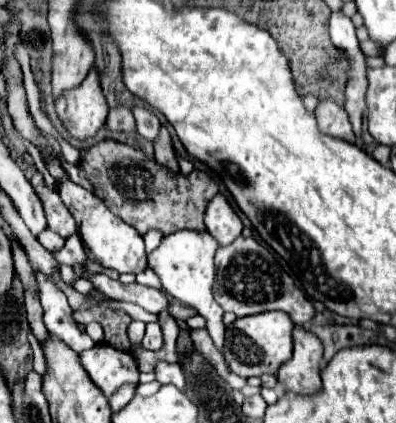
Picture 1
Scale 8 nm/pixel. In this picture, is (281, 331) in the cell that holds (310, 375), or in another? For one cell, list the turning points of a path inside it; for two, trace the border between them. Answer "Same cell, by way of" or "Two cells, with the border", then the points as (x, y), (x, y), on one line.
Two cells, with the border (276, 375), (276, 372), (284, 365), (284, 362), (287, 362), (291, 358), (291, 355), (293, 354), (293, 331), (296, 327)

